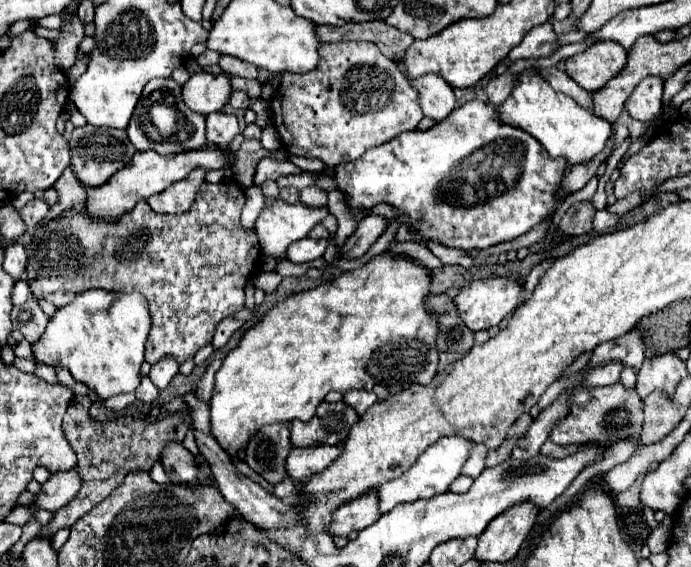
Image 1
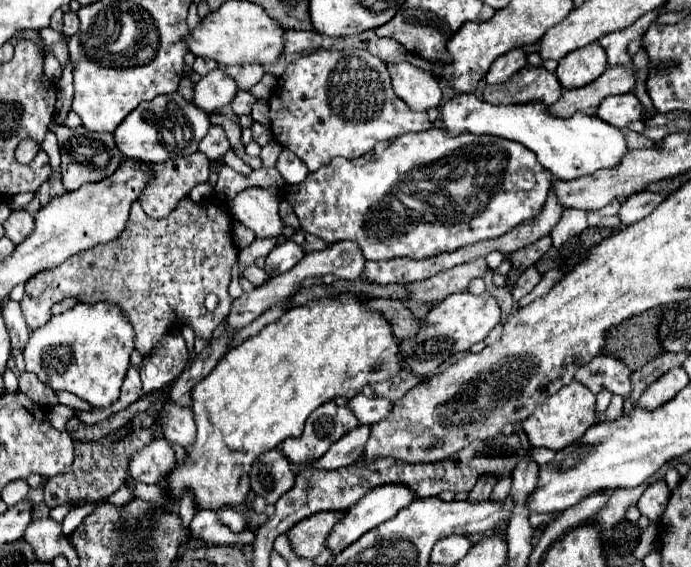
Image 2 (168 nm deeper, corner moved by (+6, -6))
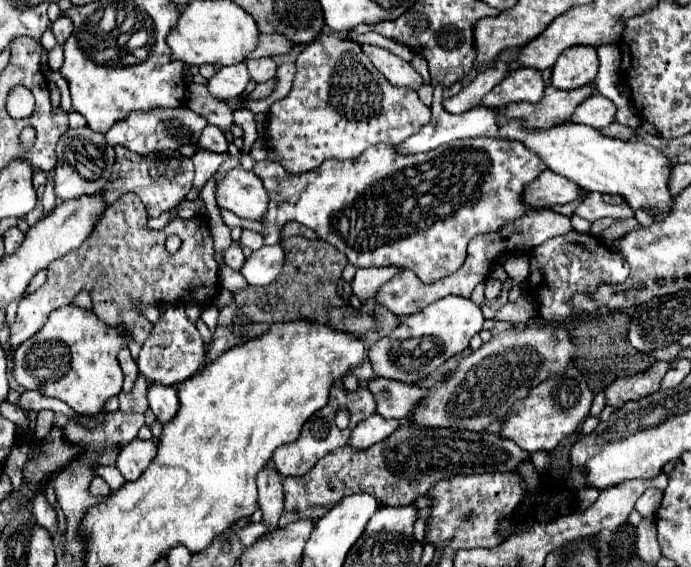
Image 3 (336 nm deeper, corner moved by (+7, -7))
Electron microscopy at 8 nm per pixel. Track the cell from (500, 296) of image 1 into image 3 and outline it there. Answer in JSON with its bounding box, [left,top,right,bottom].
[369,295,483,383]

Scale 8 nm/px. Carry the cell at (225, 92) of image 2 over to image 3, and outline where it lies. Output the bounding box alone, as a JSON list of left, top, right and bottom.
[207,63,251,101]

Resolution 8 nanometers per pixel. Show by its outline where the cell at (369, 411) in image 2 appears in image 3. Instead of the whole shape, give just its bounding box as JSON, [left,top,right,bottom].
[369,379,427,419]

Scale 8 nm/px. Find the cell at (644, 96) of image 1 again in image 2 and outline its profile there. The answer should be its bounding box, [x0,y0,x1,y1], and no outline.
[596,92,644,128]

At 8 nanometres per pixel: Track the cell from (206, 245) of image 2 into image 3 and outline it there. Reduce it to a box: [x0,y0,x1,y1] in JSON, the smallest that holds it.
[9,193,219,349]

